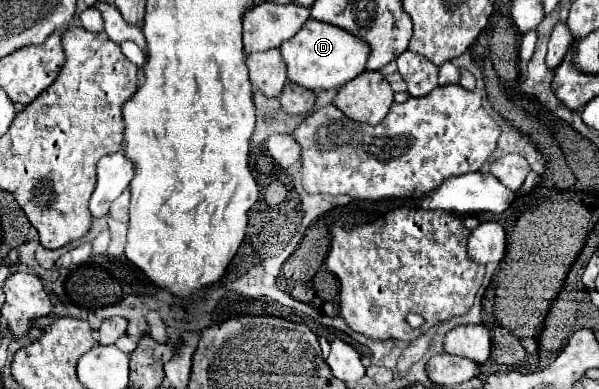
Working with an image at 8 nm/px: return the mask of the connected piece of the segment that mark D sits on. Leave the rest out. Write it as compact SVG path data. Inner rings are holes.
M309 18L303 24L303 28L297 32L297 36L293 36L293 40L287 40L285 44L281 44L279 50L287 66L287 80L303 88L309 88L313 92L337 88L353 80L365 70L365 62L369 58L369 48L365 42L357 40L355 36L351 36L349 32L337 26L331 26L313 18Z

